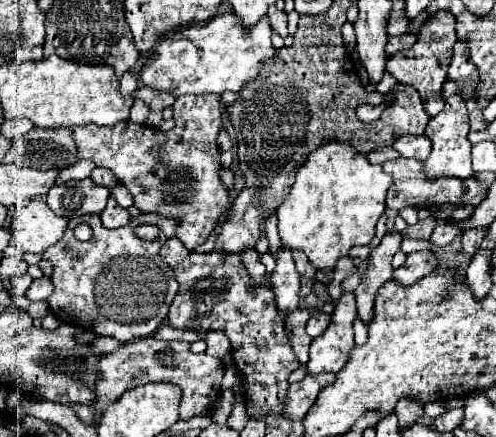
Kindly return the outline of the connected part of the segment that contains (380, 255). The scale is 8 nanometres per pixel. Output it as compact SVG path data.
M390 231L382 237L380 245L376 245L370 251L368 257L368 269L364 273L364 277L360 279L360 285L356 287L354 295L356 295L356 307L358 307L358 315L360 319L366 323L366 319L370 319L372 315L372 307L374 307L374 295L378 291L378 287L386 281L390 281L390 271L392 269L392 257L394 253L400 249L400 241L402 235L398 231Z

